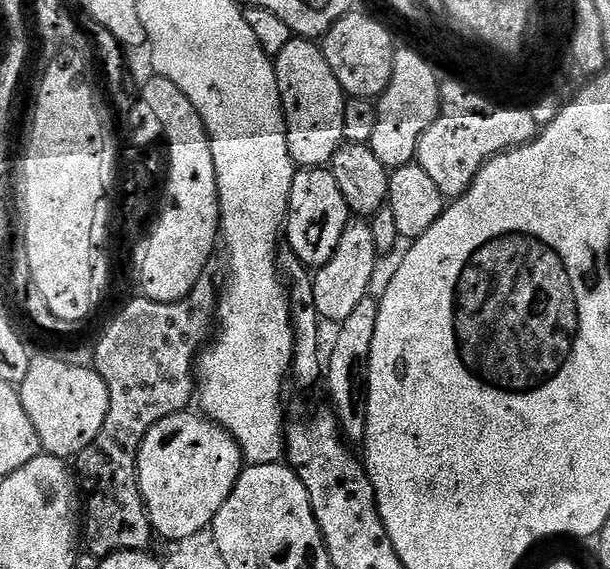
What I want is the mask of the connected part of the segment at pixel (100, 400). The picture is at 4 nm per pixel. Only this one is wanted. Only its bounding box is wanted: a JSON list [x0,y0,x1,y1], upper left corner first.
[18,356,109,460]

